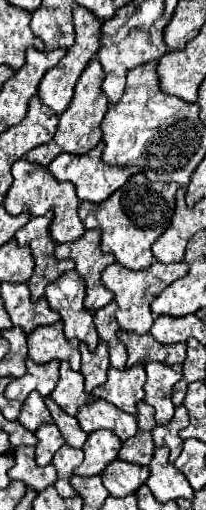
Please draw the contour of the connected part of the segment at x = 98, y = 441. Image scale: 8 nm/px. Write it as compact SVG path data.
M98 430L88 434L88 440L84 444L84 462L76 468L78 476L98 476L110 462L118 458L122 442L108 430Z

